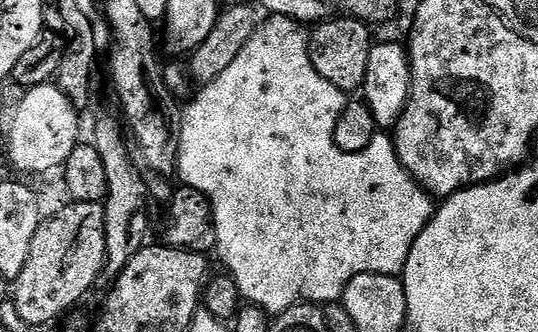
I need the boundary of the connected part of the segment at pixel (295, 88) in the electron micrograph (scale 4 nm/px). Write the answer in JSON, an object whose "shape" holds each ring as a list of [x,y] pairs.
{"shape":[[[271,17],[264,20],[259,30],[241,47],[241,55],[229,63],[229,68],[221,71],[217,79],[202,86],[186,102],[183,109],[183,122],[177,125],[178,162],[177,176],[189,189],[196,189],[211,207],[211,219],[215,231],[217,254],[227,264],[230,280],[239,291],[240,298],[252,306],[271,315],[283,315],[294,310],[296,305],[312,303],[311,301],[335,301],[343,296],[345,287],[357,275],[376,273],[399,277],[405,263],[409,259],[409,251],[413,243],[421,235],[421,231],[433,216],[432,198],[422,188],[415,187],[411,193],[411,205],[403,205],[403,193],[395,189],[395,185],[403,185],[409,181],[409,175],[402,164],[397,163],[397,150],[390,140],[376,139],[369,148],[361,153],[346,153],[337,147],[335,128],[341,111],[349,100],[344,93],[329,79],[325,79],[316,71],[311,62],[311,42],[309,33],[298,21],[290,21],[285,17]]]}

